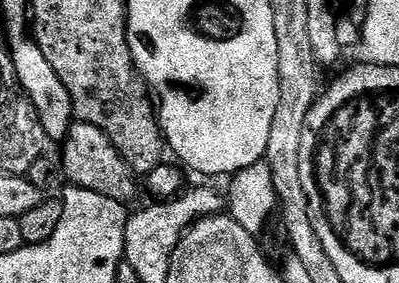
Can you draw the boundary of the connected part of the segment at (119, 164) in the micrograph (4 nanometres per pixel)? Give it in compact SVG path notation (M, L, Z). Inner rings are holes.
M73 122L62 142L62 148L62 170L65 180L71 186L102 193L102 197L110 197L125 205L131 204L131 199L136 195L138 176L132 166L120 156L118 149L102 129L89 123Z

